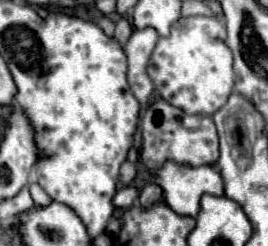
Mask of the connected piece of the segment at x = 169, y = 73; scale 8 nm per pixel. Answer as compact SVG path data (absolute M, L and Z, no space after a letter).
M182 17L168 37L160 37L150 57L150 79L164 101L188 115L212 117L232 95L236 73L230 47L226 45L226 25L216 17Z

